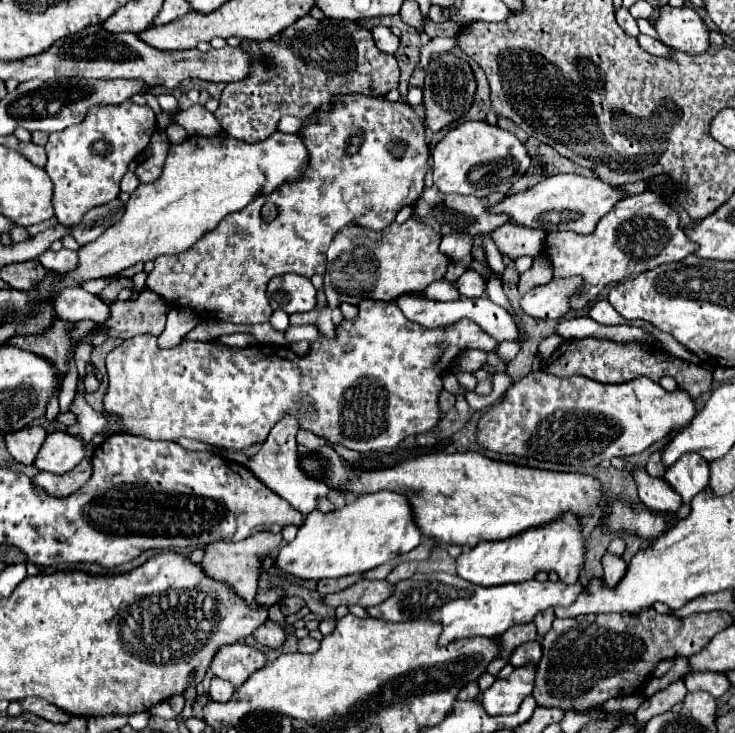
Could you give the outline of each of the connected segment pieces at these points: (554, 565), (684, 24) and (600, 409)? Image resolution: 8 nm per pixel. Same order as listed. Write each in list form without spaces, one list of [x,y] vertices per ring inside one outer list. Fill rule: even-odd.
[[[563,515],[561,519],[545,527],[529,529],[505,541],[483,541],[473,549],[465,549],[457,557],[455,567],[461,579],[481,587],[529,581],[535,577],[537,571],[547,571],[547,573],[557,571],[557,575],[563,581],[575,583],[583,569],[583,545],[585,545],[585,535],[581,523],[573,515]]]
[[[661,7],[655,29],[667,47],[681,53],[701,55],[709,49],[709,27],[691,7]]]
[[[539,369],[509,387],[505,401],[479,419],[477,439],[483,449],[517,455],[525,461],[533,461],[533,467],[537,469],[587,471],[605,459],[631,457],[645,451],[653,443],[669,437],[673,431],[685,429],[695,415],[695,401],[687,391],[681,391],[679,387],[675,391],[667,391],[659,383],[653,383],[645,377],[637,377],[619,385],[603,385],[577,375],[571,379],[561,379]]]

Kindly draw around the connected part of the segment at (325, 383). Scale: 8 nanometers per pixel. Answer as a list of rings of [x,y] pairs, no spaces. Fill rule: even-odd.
[[[365,299],[359,303],[355,321],[335,325],[333,339],[319,335],[305,355],[269,345],[233,349],[219,341],[183,341],[177,347],[159,349],[153,335],[127,339],[107,355],[109,387],[103,397],[103,407],[107,415],[119,421],[125,433],[153,441],[177,443],[179,437],[189,437],[221,449],[243,451],[255,443],[263,443],[285,415],[297,415],[301,429],[323,437],[331,445],[341,443],[359,453],[383,451],[395,447],[409,435],[427,433],[439,425],[443,411],[437,405],[437,397],[443,391],[443,375],[451,371],[455,357],[469,349],[479,349],[489,355],[495,347],[497,341],[469,319],[427,329],[409,321],[395,303]]]

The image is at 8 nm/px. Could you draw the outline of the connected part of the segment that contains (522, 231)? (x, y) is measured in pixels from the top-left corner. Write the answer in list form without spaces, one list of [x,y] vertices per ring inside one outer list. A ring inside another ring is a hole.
[[[505,223],[503,227],[491,233],[499,251],[503,255],[509,255],[511,259],[517,259],[523,255],[529,255],[529,257],[541,255],[545,235],[547,231],[529,231],[529,227],[517,227],[517,223]]]

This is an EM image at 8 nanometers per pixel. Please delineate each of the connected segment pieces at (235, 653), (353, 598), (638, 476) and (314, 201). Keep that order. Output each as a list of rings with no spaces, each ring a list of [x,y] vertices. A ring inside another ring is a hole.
[[[235,643],[217,651],[211,661],[211,671],[215,677],[229,681],[233,687],[241,687],[241,683],[245,683],[245,679],[263,665],[265,657],[257,647]]]
[[[357,581],[355,585],[343,589],[341,593],[333,593],[333,595],[325,595],[325,603],[331,607],[339,607],[339,605],[361,605],[361,607],[373,607],[377,603],[383,603],[389,595],[393,593],[393,585],[387,581]]]
[[[641,465],[635,467],[631,475],[635,479],[639,499],[645,507],[653,511],[671,511],[671,513],[675,513],[681,507],[681,497],[677,495],[677,491],[673,491],[673,487],[669,487],[669,483],[665,483],[665,479],[651,477]]]
[[[345,95],[345,97],[337,97],[335,107],[333,107],[329,113],[319,111],[319,117],[321,117],[321,121],[319,121],[317,125],[309,125],[309,127],[305,127],[305,129],[299,131],[299,135],[303,137],[303,141],[305,141],[305,145],[307,145],[307,149],[309,149],[309,155],[311,155],[311,157],[309,157],[309,167],[305,169],[305,177],[303,177],[301,181],[297,181],[297,183],[287,183],[287,185],[279,187],[277,191],[273,191],[273,193],[269,193],[269,195],[261,195],[261,197],[257,197],[253,203],[249,203],[249,207],[245,207],[245,211],[239,211],[239,213],[235,213],[235,215],[225,217],[225,219],[219,223],[219,227],[217,227],[215,231],[207,233],[199,243],[195,243],[193,247],[189,247],[189,251],[183,251],[183,253],[179,253],[179,255],[169,255],[169,257],[167,257],[167,255],[157,257],[157,259],[155,259],[155,269],[153,269],[153,271],[149,273],[149,277],[147,277],[147,287],[149,287],[151,291],[155,291],[157,295],[161,295],[161,297],[163,297],[165,301],[169,301],[171,305],[177,305],[177,307],[189,305],[189,307],[193,307],[199,315],[211,315],[211,317],[217,317],[219,321],[245,323],[245,325],[267,323],[269,317],[271,317],[271,313],[273,313],[273,309],[269,307],[267,297],[265,297],[265,289],[267,289],[267,283],[269,283],[271,277],[285,275],[285,273],[297,273],[297,275],[303,275],[303,277],[313,277],[315,273],[321,275],[321,273],[325,271],[325,251],[327,251],[331,239],[335,237],[335,233],[337,233],[341,227],[345,227],[345,225],[349,225],[351,221],[355,221],[355,223],[359,223],[361,227],[369,227],[369,229],[373,229],[373,231],[381,231],[381,229],[389,227],[389,225],[395,221],[395,215],[397,215],[399,209],[403,209],[403,207],[407,207],[407,205],[413,205],[413,203],[419,199],[419,195],[421,195],[421,191],[423,191],[425,173],[429,171],[429,147],[427,147],[427,141],[425,141],[425,127],[423,127],[423,121],[417,117],[417,113],[415,113],[415,109],[413,109],[411,105],[401,103],[401,101],[391,103],[391,101],[383,99],[383,97]],[[267,201],[275,203],[275,205],[277,205],[277,211],[279,211],[279,213],[277,213],[277,219],[271,221],[271,223],[263,223],[263,221],[261,221],[261,215],[259,215],[263,203],[267,203]]]

